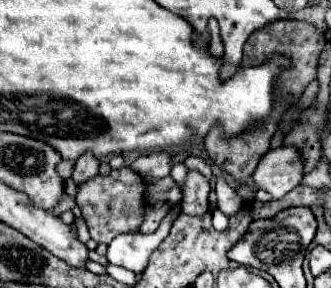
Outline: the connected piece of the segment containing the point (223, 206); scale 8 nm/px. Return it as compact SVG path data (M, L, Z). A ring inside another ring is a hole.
M217 179L215 183L215 193L217 193L217 207L225 213L225 215L237 215L243 207L243 199L223 181L223 179Z

